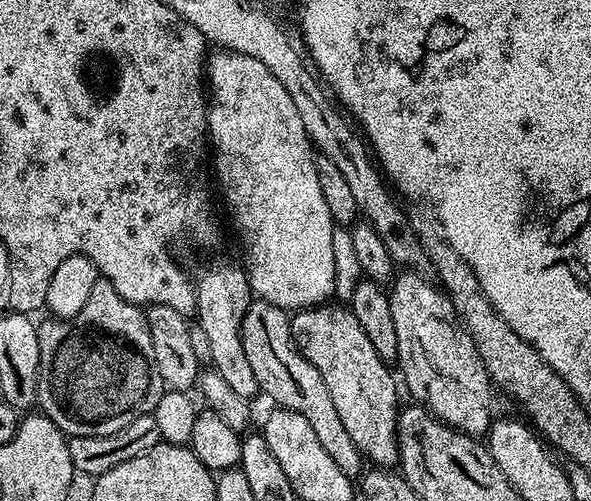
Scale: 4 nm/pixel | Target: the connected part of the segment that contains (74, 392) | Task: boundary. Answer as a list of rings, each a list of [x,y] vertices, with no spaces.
[[[99,279],[70,333],[68,324],[48,320],[37,325],[37,405],[66,438],[115,435],[139,415],[153,412],[163,386],[151,353],[151,331],[138,306],[123,299],[109,281]]]

